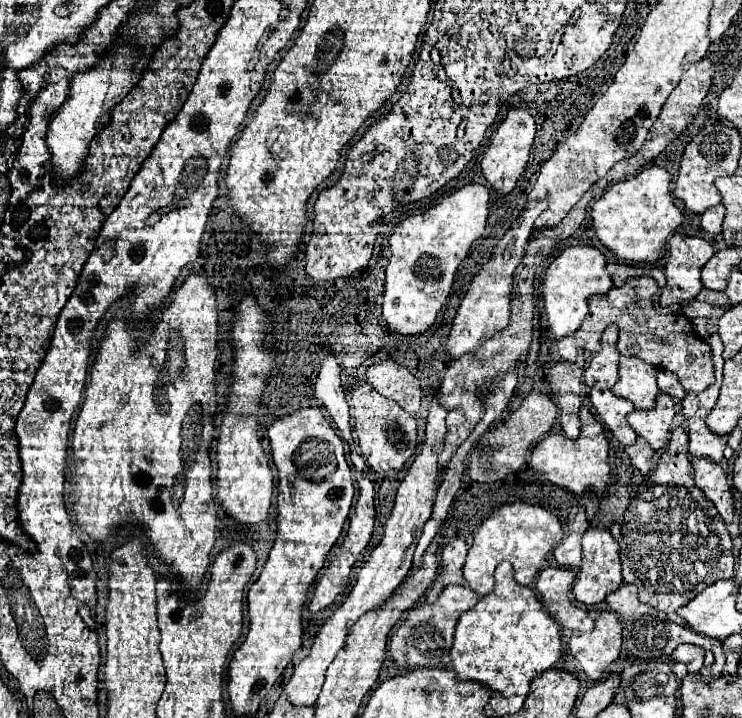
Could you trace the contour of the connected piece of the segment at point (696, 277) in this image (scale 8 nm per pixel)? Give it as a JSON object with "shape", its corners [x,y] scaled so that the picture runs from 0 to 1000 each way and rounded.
{"shape":[[[915,329],[902,334],[902,359],[896,368],[899,396],[891,404],[891,426],[923,423],[934,418],[945,404],[945,373],[961,357],[961,343],[947,331]]]}

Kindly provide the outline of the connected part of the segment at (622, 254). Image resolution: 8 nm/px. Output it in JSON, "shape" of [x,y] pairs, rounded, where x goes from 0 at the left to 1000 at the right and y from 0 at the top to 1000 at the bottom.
{"shape":[[[875,231],[858,245],[826,256],[796,292],[799,318],[813,343],[834,362],[885,365],[896,354],[899,334],[920,309],[918,292],[904,276],[904,242],[891,231]]]}

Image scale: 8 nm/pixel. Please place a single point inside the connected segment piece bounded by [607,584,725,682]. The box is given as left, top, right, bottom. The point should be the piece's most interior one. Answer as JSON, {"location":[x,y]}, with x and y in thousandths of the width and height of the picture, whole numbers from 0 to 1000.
{"location":[875,883]}

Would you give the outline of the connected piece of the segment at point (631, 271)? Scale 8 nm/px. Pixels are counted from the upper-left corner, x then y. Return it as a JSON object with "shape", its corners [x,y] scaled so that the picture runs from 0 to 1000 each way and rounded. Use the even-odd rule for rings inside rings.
{"shape":[[[821,368],[818,376],[821,376],[821,382],[823,382],[829,398],[837,398],[837,396],[842,396],[845,387],[864,382],[864,373],[848,370],[848,368]]]}

